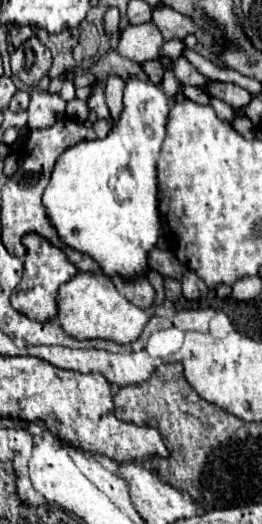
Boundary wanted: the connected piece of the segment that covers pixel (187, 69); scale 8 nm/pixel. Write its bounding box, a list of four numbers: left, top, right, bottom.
[174,56,212,88]

